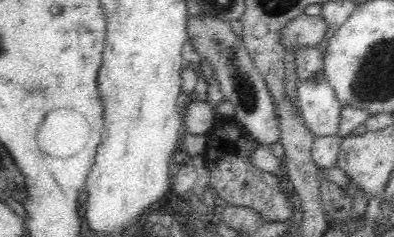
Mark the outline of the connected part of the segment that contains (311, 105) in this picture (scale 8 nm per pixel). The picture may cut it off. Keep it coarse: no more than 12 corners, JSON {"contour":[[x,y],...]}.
{"contour":[[324,74],[300,80],[298,106],[316,137],[337,134],[342,104]]}

